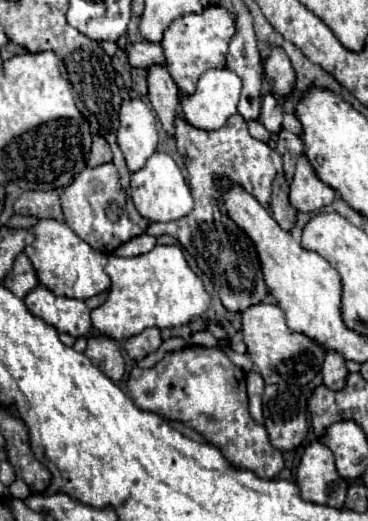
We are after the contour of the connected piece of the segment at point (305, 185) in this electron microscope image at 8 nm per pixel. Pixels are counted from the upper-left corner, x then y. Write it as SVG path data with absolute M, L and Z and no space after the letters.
M299 155L297 159L297 171L293 175L293 181L289 185L289 201L297 211L319 211L321 207L329 205L335 197L335 191L325 185L309 159L305 155Z

